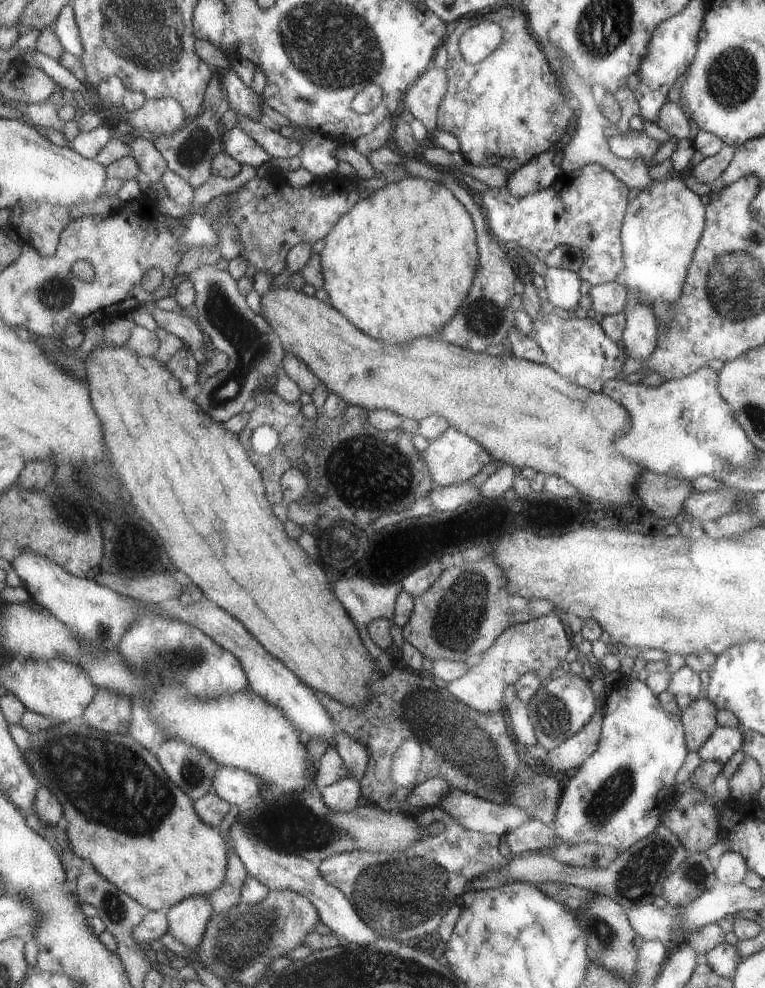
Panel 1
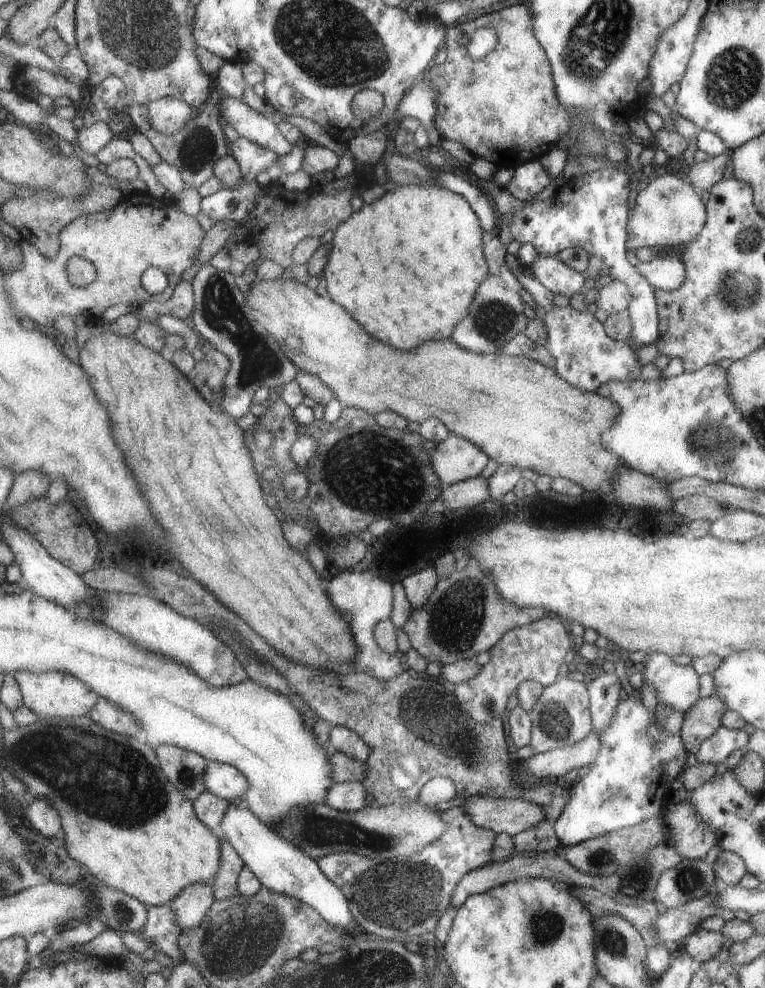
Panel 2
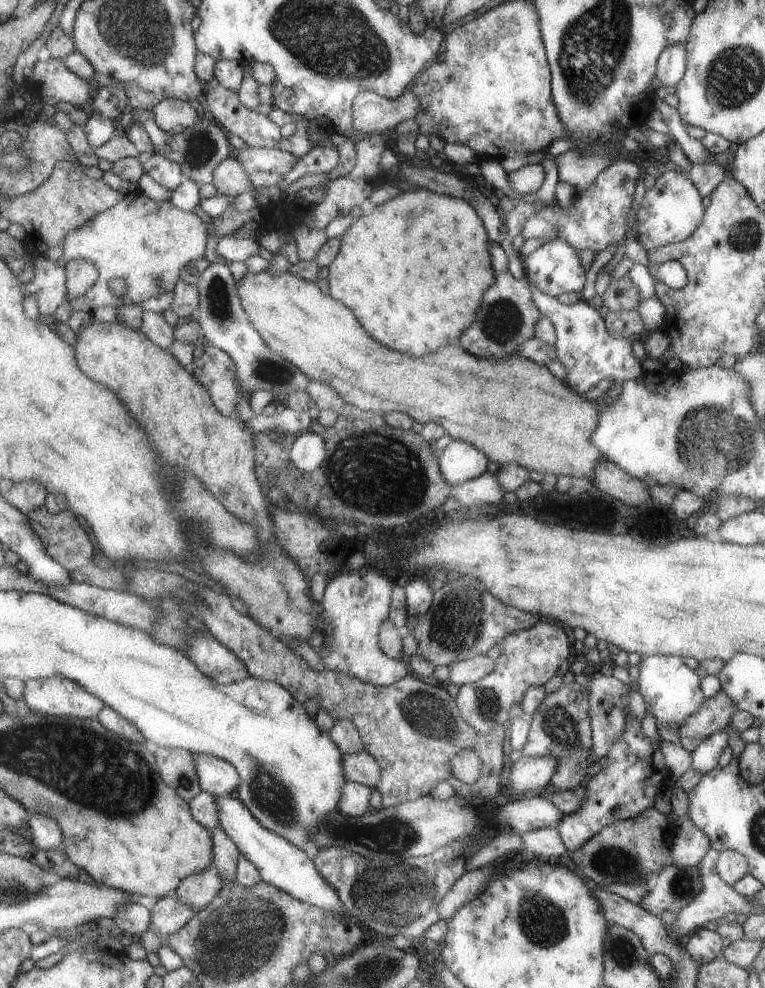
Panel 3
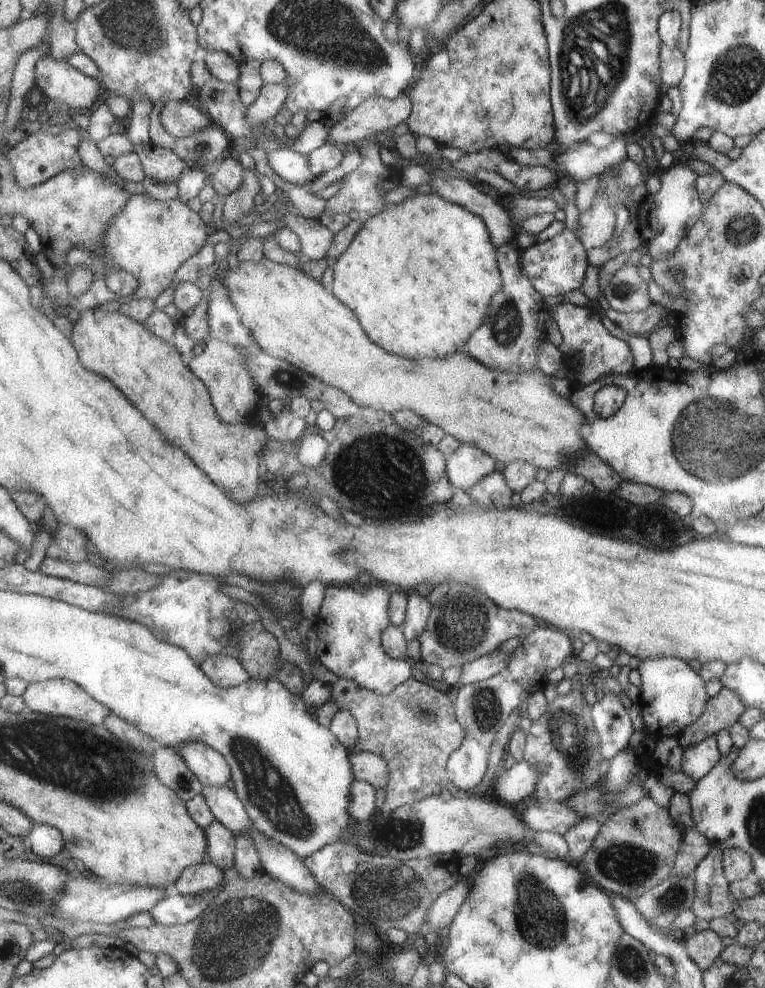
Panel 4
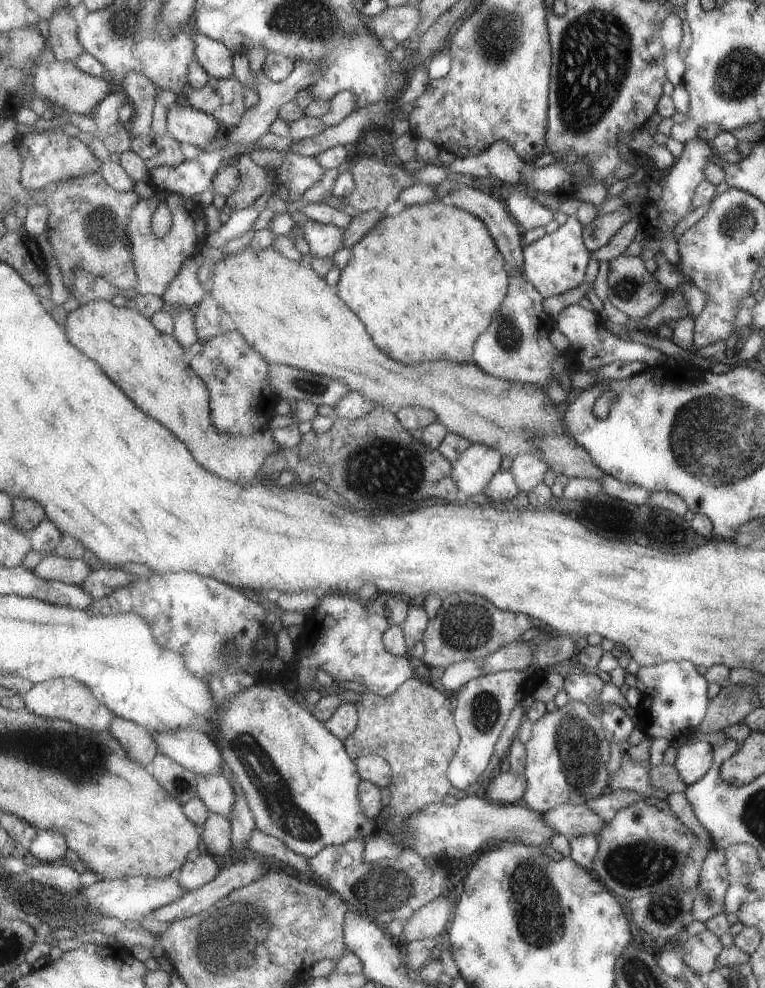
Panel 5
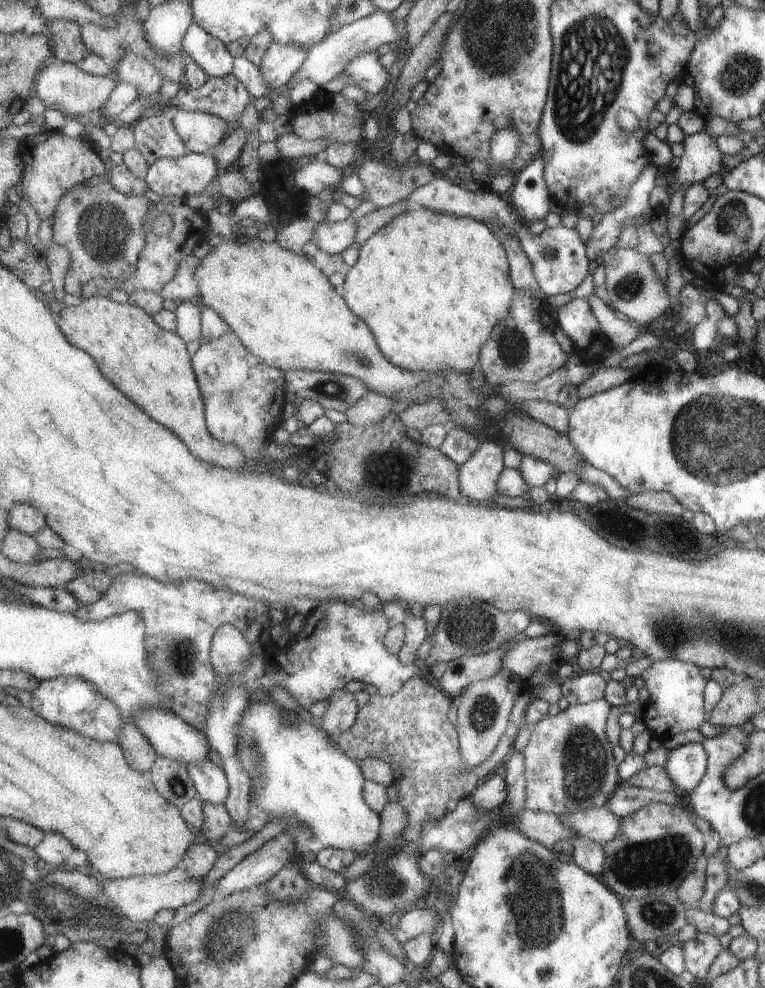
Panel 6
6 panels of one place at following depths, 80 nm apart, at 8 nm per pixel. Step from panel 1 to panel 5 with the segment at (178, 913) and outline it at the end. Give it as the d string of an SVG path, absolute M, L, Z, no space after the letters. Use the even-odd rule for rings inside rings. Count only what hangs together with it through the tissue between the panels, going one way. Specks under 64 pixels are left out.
M202 849L180 868L180 885L185 887L188 892L204 887L220 874L220 865L221 861L207 850Z

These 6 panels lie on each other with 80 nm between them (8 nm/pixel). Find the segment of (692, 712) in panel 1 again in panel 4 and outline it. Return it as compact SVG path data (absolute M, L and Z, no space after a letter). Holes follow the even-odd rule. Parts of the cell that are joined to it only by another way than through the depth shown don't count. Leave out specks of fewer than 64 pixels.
M721 688L715 696L708 698L701 716L697 716L691 724L679 732L678 745L685 748L693 748L693 744L698 744L701 740L714 736L720 730L727 730L737 723L737 718L746 710L737 698L735 692Z

